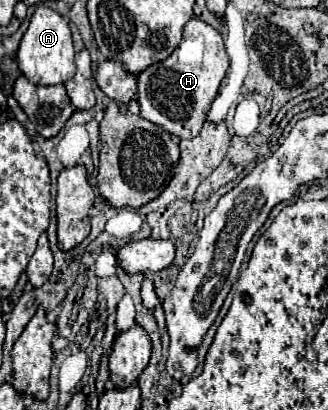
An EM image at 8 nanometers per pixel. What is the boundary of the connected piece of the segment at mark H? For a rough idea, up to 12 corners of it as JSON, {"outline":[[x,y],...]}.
{"outline":[[192,17],[174,53],[138,75],[140,115],[192,139],[230,67]]}

